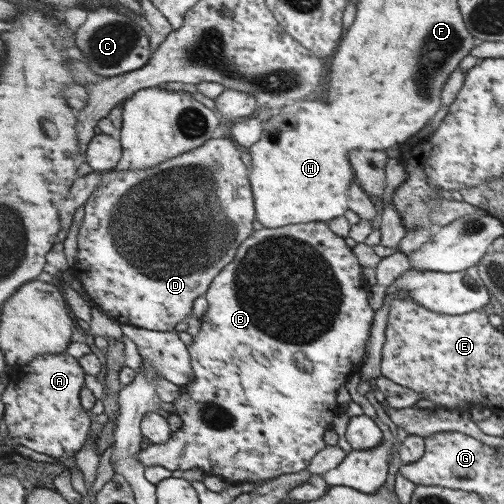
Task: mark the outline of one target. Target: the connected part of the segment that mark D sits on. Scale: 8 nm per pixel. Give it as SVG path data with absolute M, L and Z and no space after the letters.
M214 137L208 141L202 149L198 148L186 153L176 159L166 161L161 166L147 169L146 171L120 171L104 173L104 183L100 183L100 188L92 196L91 201L86 205L84 222L80 225L78 235L78 257L73 273L77 285L83 285L88 291L92 300L102 308L102 311L110 318L123 325L134 325L140 328L148 328L162 332L176 331L176 326L182 324L194 310L194 304L200 296L207 296L214 281L219 275L230 266L237 258L238 251L256 231L256 202L252 181L250 180L250 168L242 160L242 150L232 137Z

